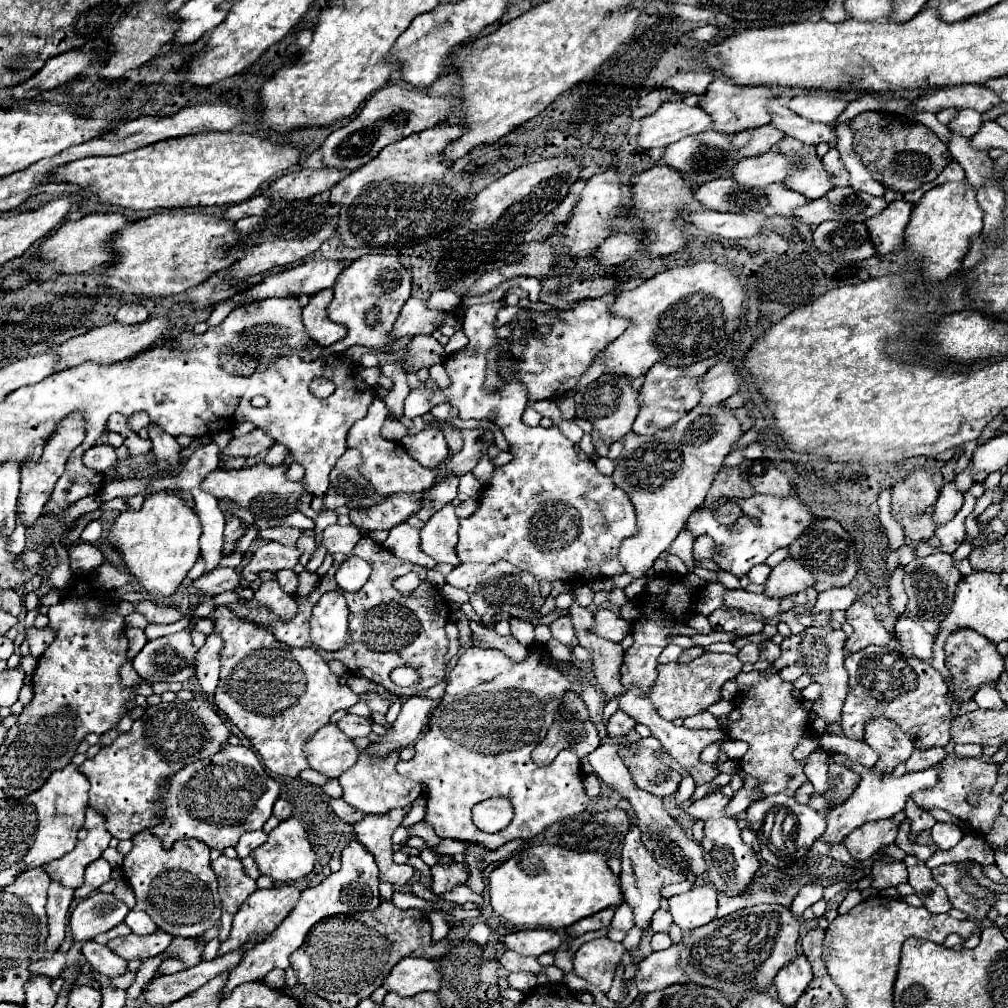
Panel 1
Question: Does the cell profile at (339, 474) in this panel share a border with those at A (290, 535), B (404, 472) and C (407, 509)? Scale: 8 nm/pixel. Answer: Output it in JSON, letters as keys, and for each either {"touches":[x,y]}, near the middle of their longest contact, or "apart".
{"A":"apart","B":{"touches":[371,484]},"C":{"touches":[368,507]}}

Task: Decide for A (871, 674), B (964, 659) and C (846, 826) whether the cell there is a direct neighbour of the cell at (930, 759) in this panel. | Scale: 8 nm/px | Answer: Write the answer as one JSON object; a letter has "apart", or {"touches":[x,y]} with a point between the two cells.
{"A":{"touches":[929,747]},"B":"apart","C":{"touches":[925,768]}}

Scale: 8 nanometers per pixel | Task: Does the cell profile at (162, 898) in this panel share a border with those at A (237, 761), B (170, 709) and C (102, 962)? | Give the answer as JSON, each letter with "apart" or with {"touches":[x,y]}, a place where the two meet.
{"A":{"touches":[177,840]},"B":{"touches":[140,831]},"C":"apart"}

